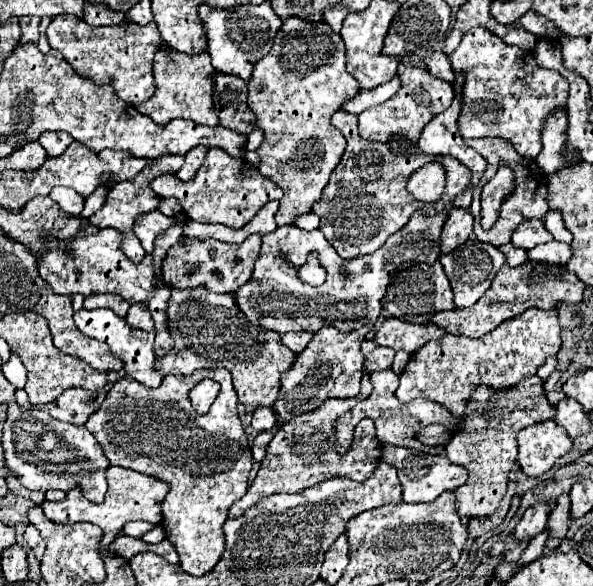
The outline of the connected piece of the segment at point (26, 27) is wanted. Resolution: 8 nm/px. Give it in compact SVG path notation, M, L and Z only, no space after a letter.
M25 16L19 19L22 26L22 40L20 42L38 42L38 22L40 22L40 18Z

